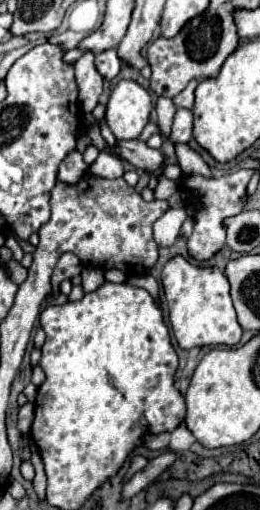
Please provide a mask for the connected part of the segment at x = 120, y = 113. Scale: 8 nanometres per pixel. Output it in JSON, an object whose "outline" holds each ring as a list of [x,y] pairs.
{"outline":[[[123,79],[109,95],[105,121],[119,141],[137,139],[149,121],[151,109],[151,95],[139,83]]]}

